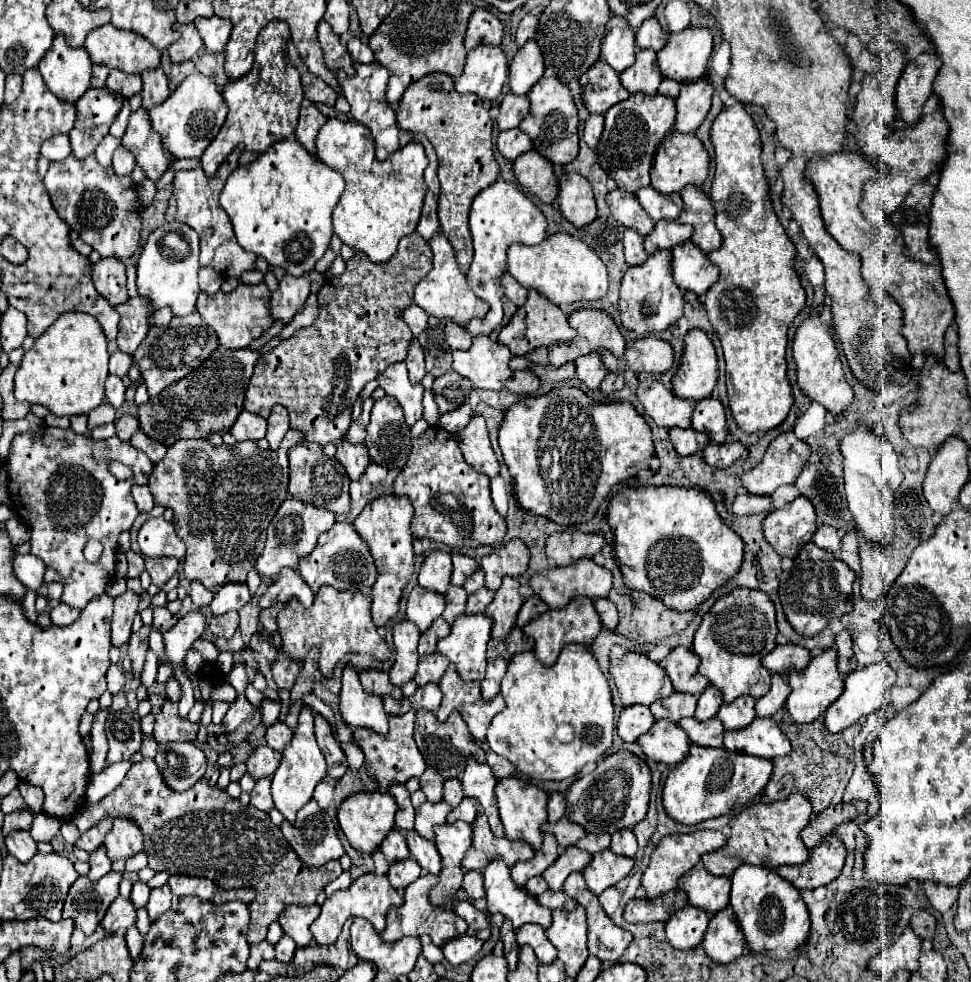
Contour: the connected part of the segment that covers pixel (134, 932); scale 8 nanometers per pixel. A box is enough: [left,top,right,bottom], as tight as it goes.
[125,928,143,960]

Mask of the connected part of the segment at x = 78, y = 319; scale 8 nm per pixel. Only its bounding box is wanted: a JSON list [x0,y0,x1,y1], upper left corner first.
[15,312,109,416]

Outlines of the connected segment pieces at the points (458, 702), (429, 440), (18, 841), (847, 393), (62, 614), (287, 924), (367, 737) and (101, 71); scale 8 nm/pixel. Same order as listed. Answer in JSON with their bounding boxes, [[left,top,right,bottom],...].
[[437,664,505,742],[393,426,505,548],[5,832,37,862],[793,314,853,414],[51,602,79,626],[279,904,321,946],[353,710,425,788],[91,64,109,88]]

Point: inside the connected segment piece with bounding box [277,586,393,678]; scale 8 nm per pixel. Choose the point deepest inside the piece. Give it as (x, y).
(338, 622)

